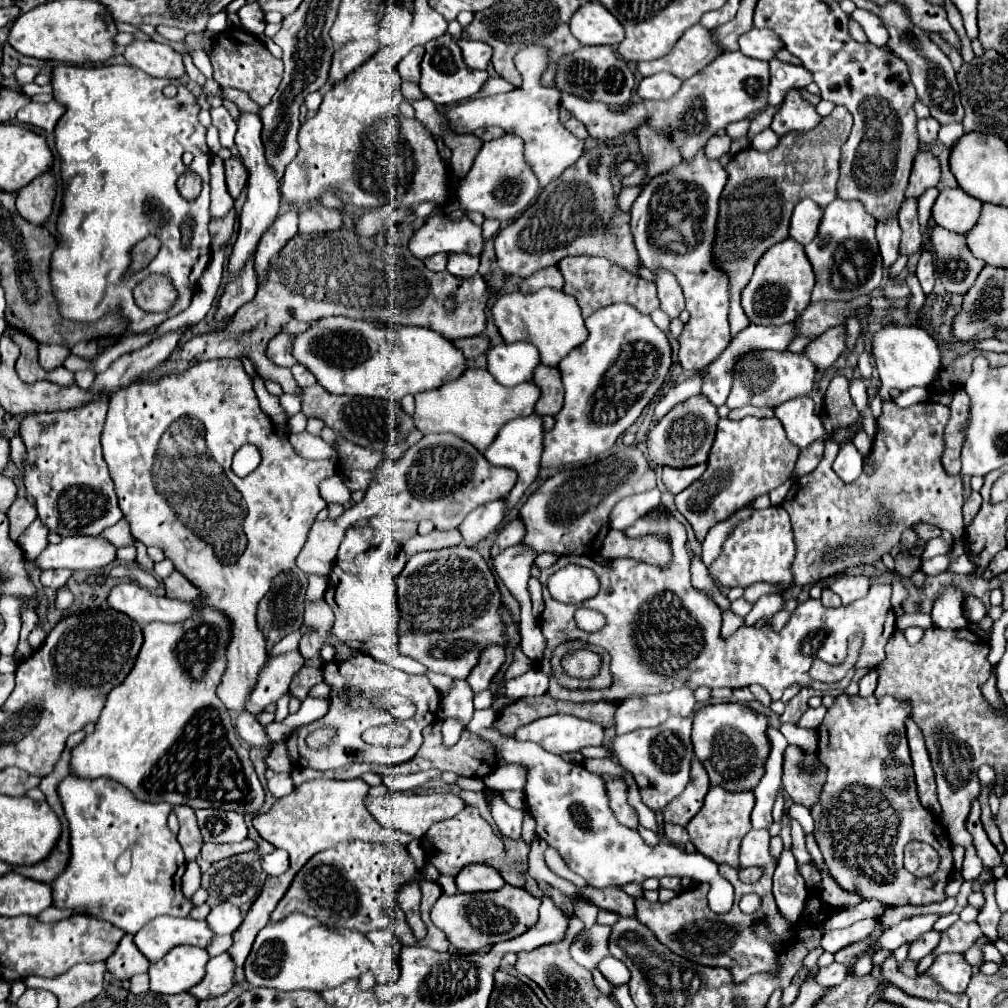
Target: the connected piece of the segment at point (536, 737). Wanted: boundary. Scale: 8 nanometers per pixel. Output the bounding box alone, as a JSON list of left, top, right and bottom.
[514,714,604,754]

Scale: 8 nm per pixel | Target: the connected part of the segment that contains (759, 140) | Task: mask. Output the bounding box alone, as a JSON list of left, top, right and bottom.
[752,128,780,152]

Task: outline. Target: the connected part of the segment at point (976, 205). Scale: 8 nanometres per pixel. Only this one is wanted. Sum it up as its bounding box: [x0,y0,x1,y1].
[932,188,982,234]

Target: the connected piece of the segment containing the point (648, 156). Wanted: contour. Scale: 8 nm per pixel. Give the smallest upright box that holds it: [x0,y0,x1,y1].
[638,126,682,190]

